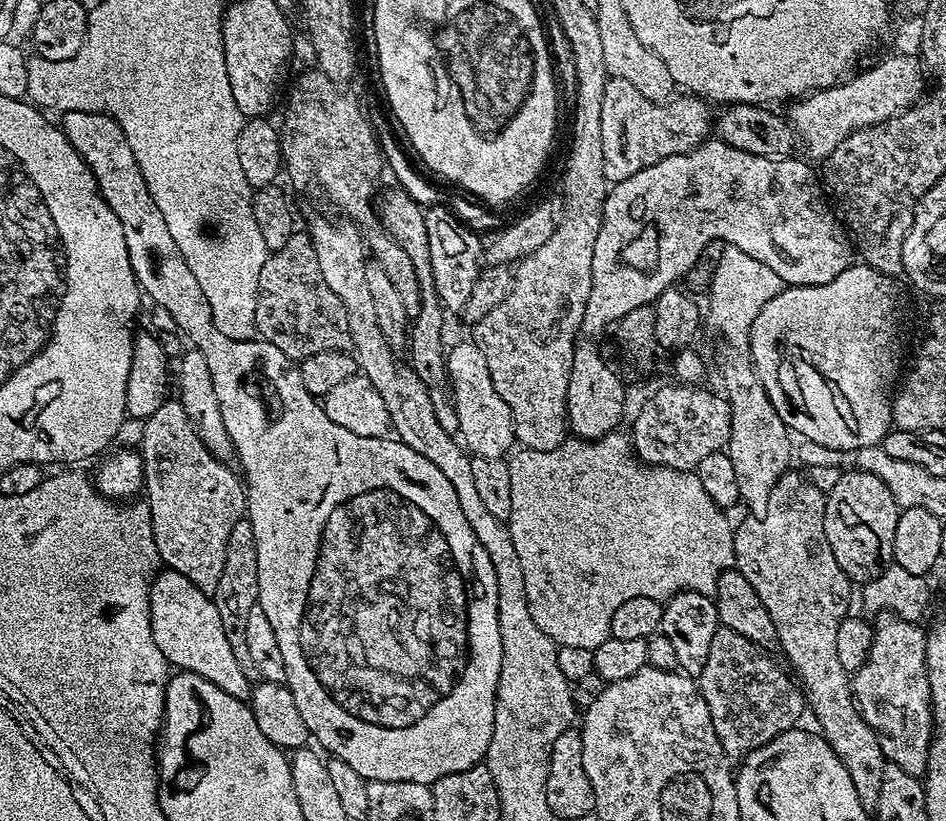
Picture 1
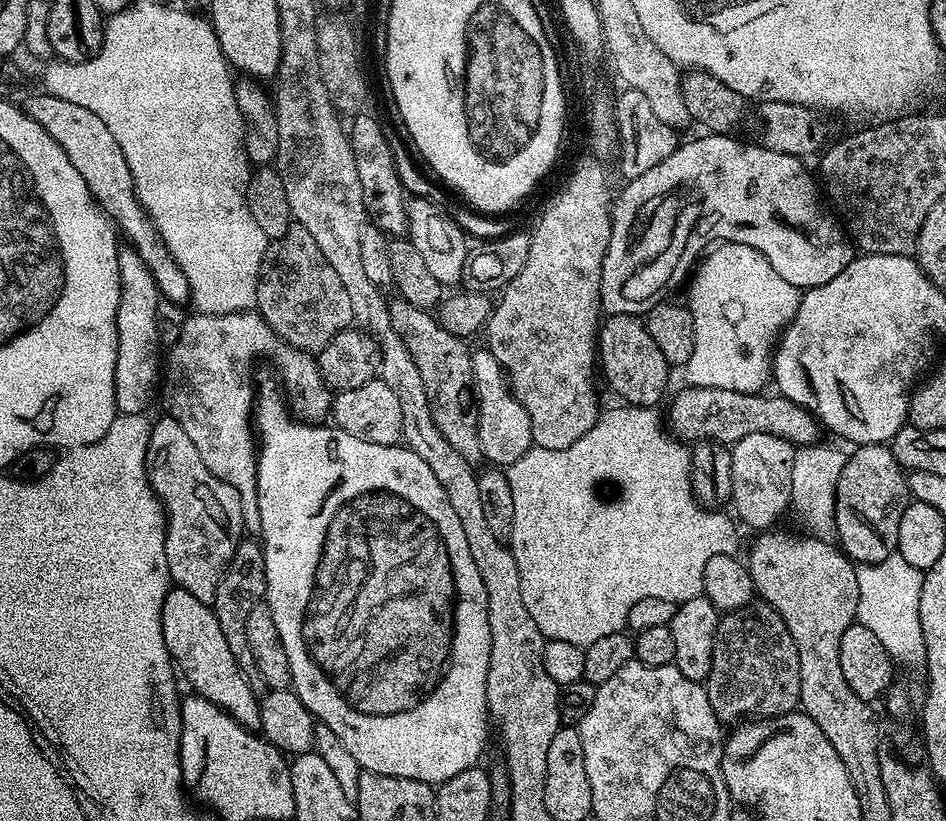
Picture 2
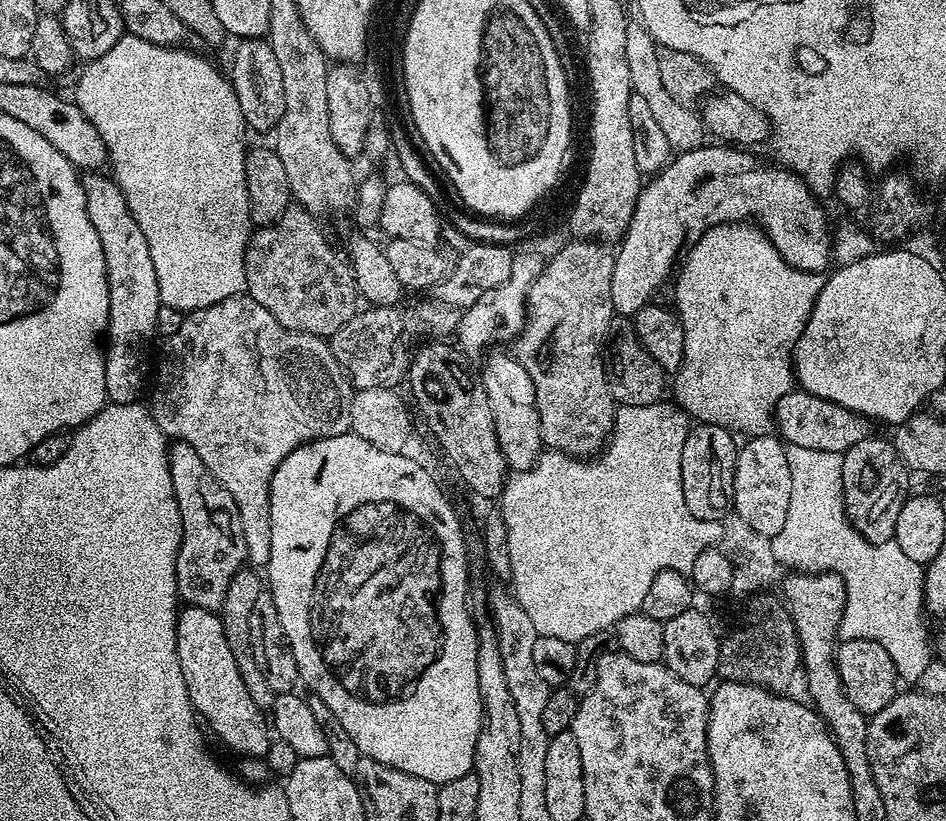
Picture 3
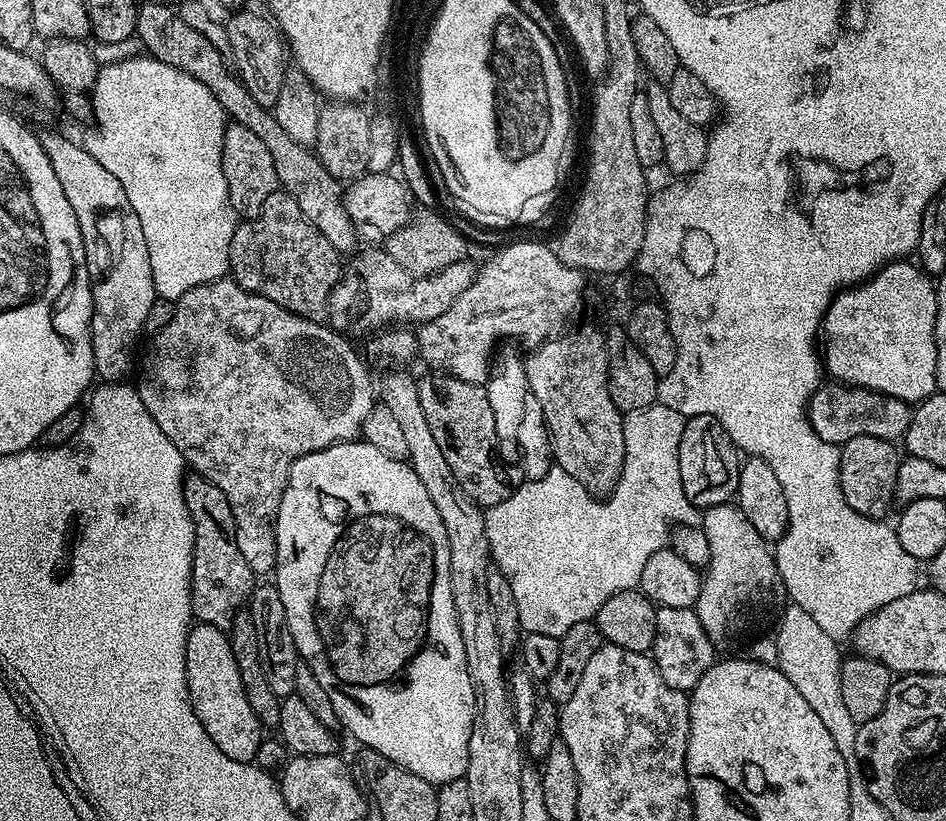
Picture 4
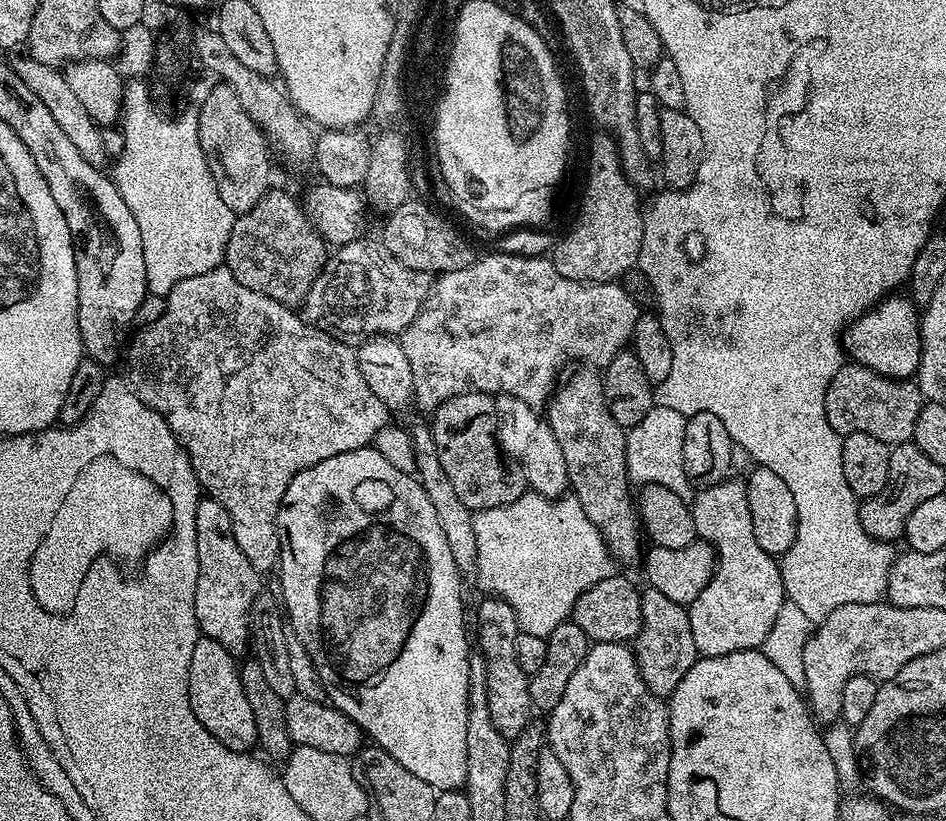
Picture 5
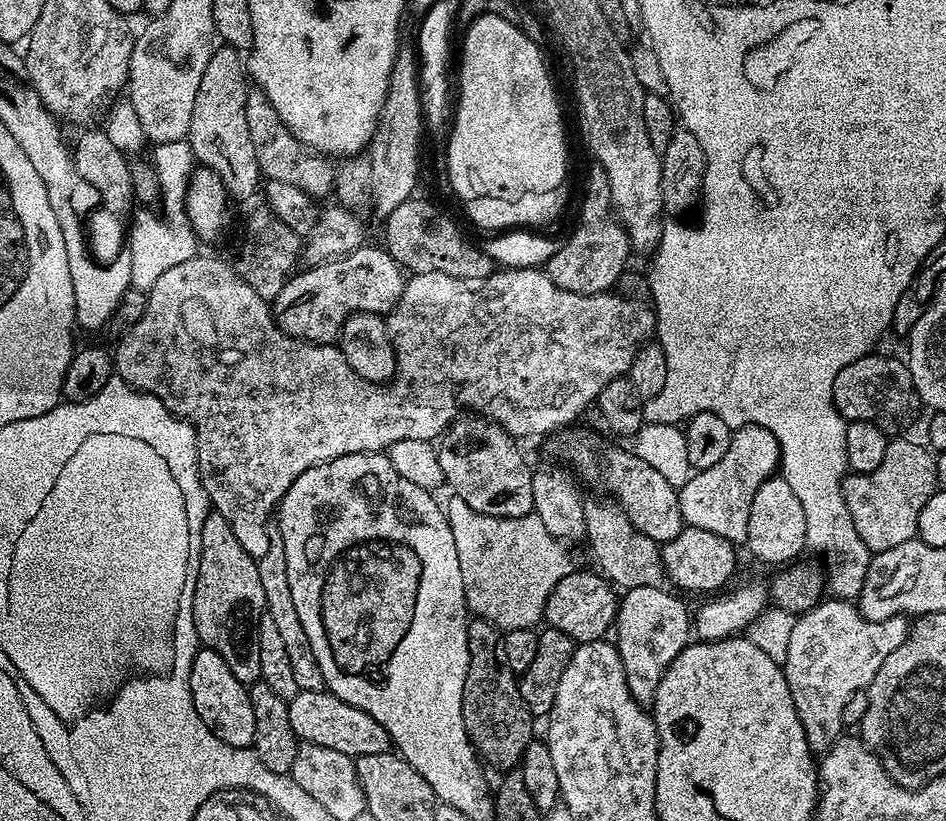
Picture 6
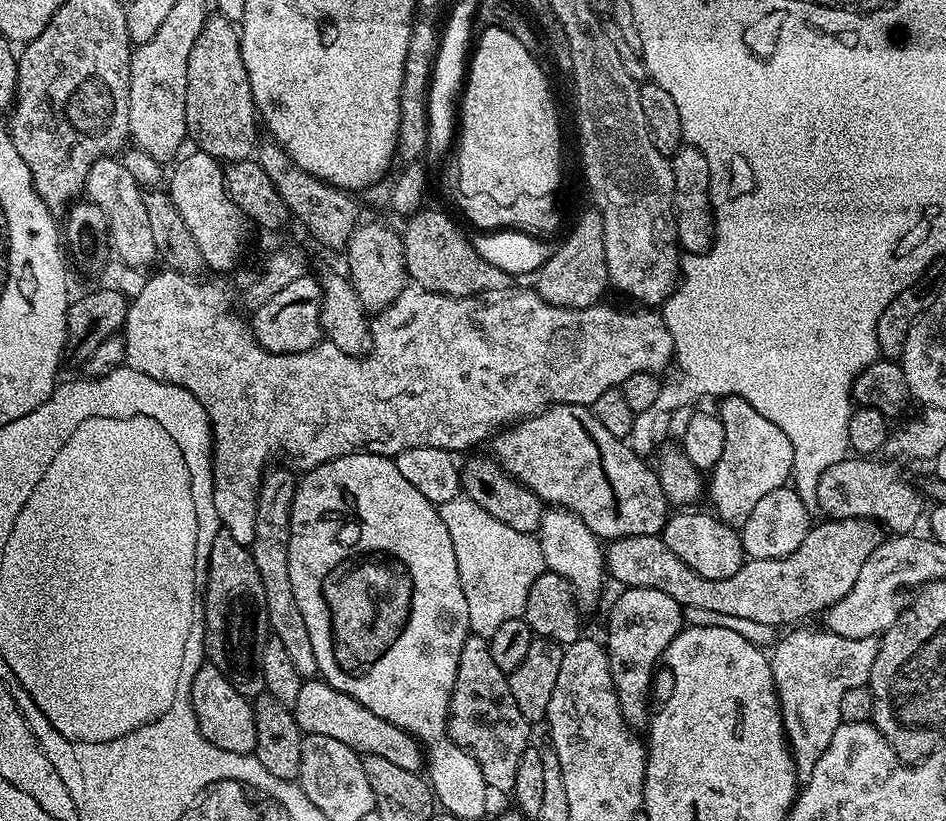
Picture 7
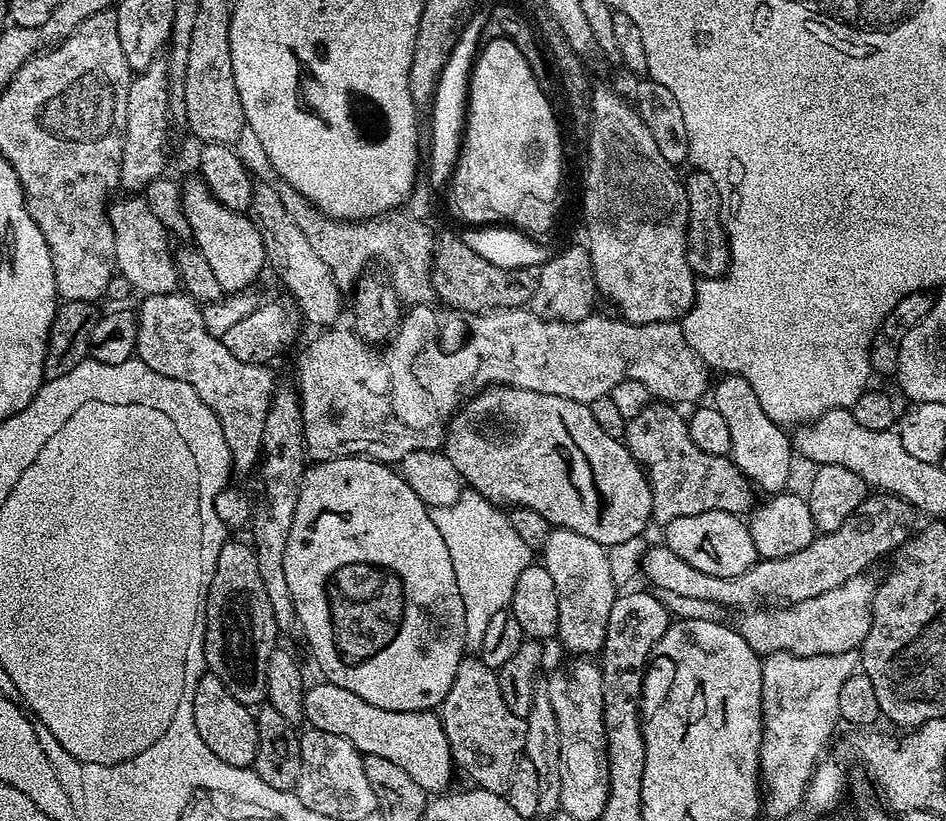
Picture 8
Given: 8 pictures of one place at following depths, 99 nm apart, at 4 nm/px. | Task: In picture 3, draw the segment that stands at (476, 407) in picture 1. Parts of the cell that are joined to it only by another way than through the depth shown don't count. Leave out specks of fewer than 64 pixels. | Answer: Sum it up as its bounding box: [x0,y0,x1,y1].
[478,351,542,472]

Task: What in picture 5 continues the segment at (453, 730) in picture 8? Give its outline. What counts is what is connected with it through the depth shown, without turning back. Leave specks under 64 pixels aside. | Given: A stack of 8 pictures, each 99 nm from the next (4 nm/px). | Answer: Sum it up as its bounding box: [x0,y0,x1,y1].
[474,595,534,738]

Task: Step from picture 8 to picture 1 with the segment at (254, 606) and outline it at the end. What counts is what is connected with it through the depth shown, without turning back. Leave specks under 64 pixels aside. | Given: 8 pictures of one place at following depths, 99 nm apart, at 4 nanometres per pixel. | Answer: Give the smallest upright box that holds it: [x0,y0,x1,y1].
[138,399,246,594]

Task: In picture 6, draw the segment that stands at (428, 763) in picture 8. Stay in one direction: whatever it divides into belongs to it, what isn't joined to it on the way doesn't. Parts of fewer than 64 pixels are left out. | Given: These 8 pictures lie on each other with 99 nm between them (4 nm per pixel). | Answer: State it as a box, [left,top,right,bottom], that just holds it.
[288,690,393,757]

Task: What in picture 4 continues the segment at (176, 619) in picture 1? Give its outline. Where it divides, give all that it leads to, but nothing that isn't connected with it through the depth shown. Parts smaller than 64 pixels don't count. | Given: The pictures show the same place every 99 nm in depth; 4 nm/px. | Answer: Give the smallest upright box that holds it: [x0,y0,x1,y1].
[186,622,262,763]

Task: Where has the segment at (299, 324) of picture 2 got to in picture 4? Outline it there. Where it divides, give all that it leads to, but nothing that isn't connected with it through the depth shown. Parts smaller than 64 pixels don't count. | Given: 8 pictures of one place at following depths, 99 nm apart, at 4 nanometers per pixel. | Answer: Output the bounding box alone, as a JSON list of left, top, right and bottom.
[230,190,341,321]

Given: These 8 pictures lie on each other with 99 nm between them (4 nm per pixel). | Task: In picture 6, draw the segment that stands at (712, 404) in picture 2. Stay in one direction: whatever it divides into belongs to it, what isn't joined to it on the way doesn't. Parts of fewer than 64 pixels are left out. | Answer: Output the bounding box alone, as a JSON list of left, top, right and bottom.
[834,354,922,433]

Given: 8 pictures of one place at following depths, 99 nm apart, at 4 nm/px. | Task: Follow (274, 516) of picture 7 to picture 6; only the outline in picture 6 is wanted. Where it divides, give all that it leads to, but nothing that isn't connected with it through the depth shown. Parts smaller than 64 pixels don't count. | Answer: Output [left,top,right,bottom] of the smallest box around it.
[257,531,325,692]

